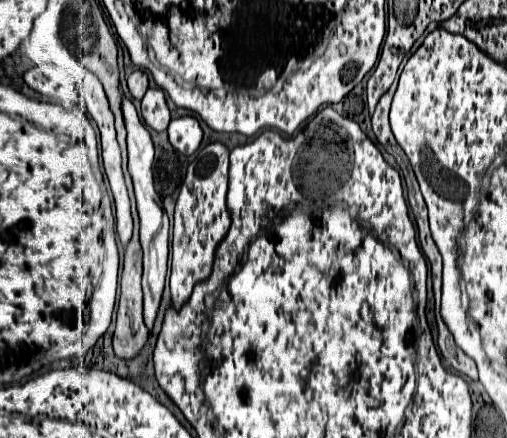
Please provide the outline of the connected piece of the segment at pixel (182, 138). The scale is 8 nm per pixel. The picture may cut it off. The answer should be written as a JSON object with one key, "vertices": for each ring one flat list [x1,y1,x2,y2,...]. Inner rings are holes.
{"vertices":[[183,116,183,118,171,120,167,132,169,132,171,146,185,156,191,156,199,148,201,138,203,138,201,126,199,126,197,118,193,118,193,116]]}

